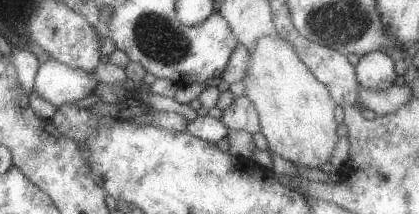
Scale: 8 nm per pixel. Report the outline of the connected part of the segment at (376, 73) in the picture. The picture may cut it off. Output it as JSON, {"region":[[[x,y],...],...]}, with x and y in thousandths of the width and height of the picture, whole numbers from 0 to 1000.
{"region":[[[909,238],[859,262],[850,355],[859,402],[881,421],[916,425],[943,397],[943,285]]]}

